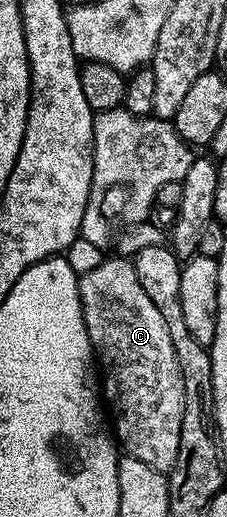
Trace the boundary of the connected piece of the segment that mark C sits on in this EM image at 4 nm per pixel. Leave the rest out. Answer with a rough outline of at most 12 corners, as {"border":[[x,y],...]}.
{"border":[[135,265],[79,275],[114,437],[167,475],[184,385]]}

